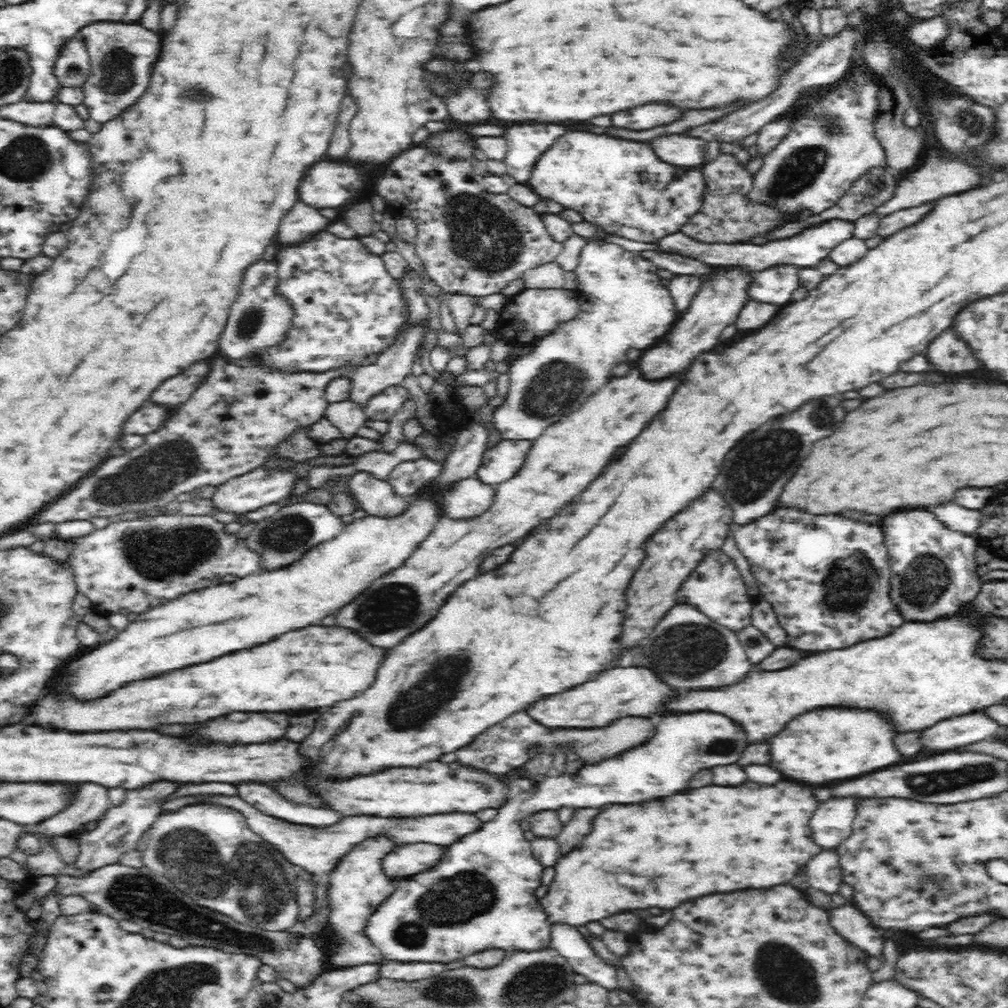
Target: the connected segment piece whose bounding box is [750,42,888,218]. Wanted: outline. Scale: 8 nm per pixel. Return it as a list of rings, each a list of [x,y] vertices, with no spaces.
[[[858,42],[852,50],[852,66],[847,75],[834,84],[820,102],[806,110],[794,122],[790,134],[764,156],[763,165],[755,174],[756,180],[750,192],[753,200],[780,205],[785,212],[796,212],[805,218],[834,206],[852,184],[864,174],[868,174],[872,168],[888,168],[885,148],[875,134],[878,85],[868,78],[868,72],[862,42]]]

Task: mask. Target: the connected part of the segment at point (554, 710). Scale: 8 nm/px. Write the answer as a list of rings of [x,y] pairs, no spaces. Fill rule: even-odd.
[[[612,667],[608,672],[602,672],[592,682],[586,682],[570,692],[562,692],[558,696],[546,696],[546,700],[538,700],[528,708],[530,718],[548,726],[550,729],[593,729],[608,726],[612,720],[626,717],[654,717],[652,714],[674,696],[666,684],[654,676],[654,672],[642,667]]]

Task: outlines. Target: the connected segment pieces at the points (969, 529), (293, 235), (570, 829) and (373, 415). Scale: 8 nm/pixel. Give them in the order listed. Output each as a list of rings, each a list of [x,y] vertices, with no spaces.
[[[952,502],[946,504],[946,508],[930,507],[926,508],[930,512],[937,513],[937,519],[944,521],[948,528],[958,528],[958,532],[964,532],[968,535],[975,535],[978,528],[981,527],[984,518],[981,510],[970,510]]]
[[[298,202],[288,214],[286,220],[282,220],[282,228],[278,232],[278,240],[284,244],[300,242],[306,236],[304,234],[314,234],[324,230],[330,224],[328,218],[320,214],[318,208],[312,208],[308,204]]]
[[[602,808],[576,809],[571,820],[563,824],[562,832],[555,836],[562,855],[576,849],[576,844],[580,844],[580,840],[592,832],[593,820],[602,812]]]
[[[402,386],[384,389],[384,392],[372,397],[368,401],[367,407],[364,410],[366,420],[389,421],[397,413],[397,410],[401,409],[410,398],[408,390],[402,388]]]

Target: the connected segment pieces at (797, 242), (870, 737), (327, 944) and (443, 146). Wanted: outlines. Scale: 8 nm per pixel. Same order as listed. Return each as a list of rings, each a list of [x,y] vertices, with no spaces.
[[[830,220],[826,224],[820,224],[818,228],[810,228],[810,232],[802,232],[798,236],[792,236],[788,240],[776,240],[768,244],[706,244],[697,242],[684,235],[680,230],[664,236],[657,244],[658,250],[674,253],[688,258],[700,260],[711,266],[738,266],[746,270],[766,270],[770,266],[778,264],[794,264],[794,266],[818,266],[820,260],[828,256],[828,252],[838,246],[842,240],[852,236],[852,224],[846,220]]]
[[[848,708],[814,709],[806,716],[796,716],[786,724],[786,730],[768,740],[770,766],[786,778],[810,786],[856,778],[900,760],[900,754],[892,744],[894,734],[896,732],[890,732],[874,712],[854,712]]]
[[[378,836],[378,838],[368,838],[363,840],[352,847],[350,852],[347,852],[336,868],[328,874],[328,890],[326,892],[328,901],[330,902],[328,908],[329,913],[329,928],[325,932],[324,936],[319,939],[319,943],[322,945],[326,952],[327,958],[325,960],[327,968],[343,968],[356,966],[361,964],[380,964],[386,960],[384,955],[374,946],[371,946],[370,939],[367,939],[362,935],[362,928],[366,926],[366,920],[374,911],[388,899],[396,888],[398,878],[394,876],[388,876],[385,871],[385,860],[389,858],[392,852],[396,851],[396,848],[401,846],[400,842],[392,842],[390,838],[386,836]]]
[[[436,132],[426,142],[424,148],[430,154],[438,154],[448,160],[470,160],[474,156],[474,140],[466,132]]]

